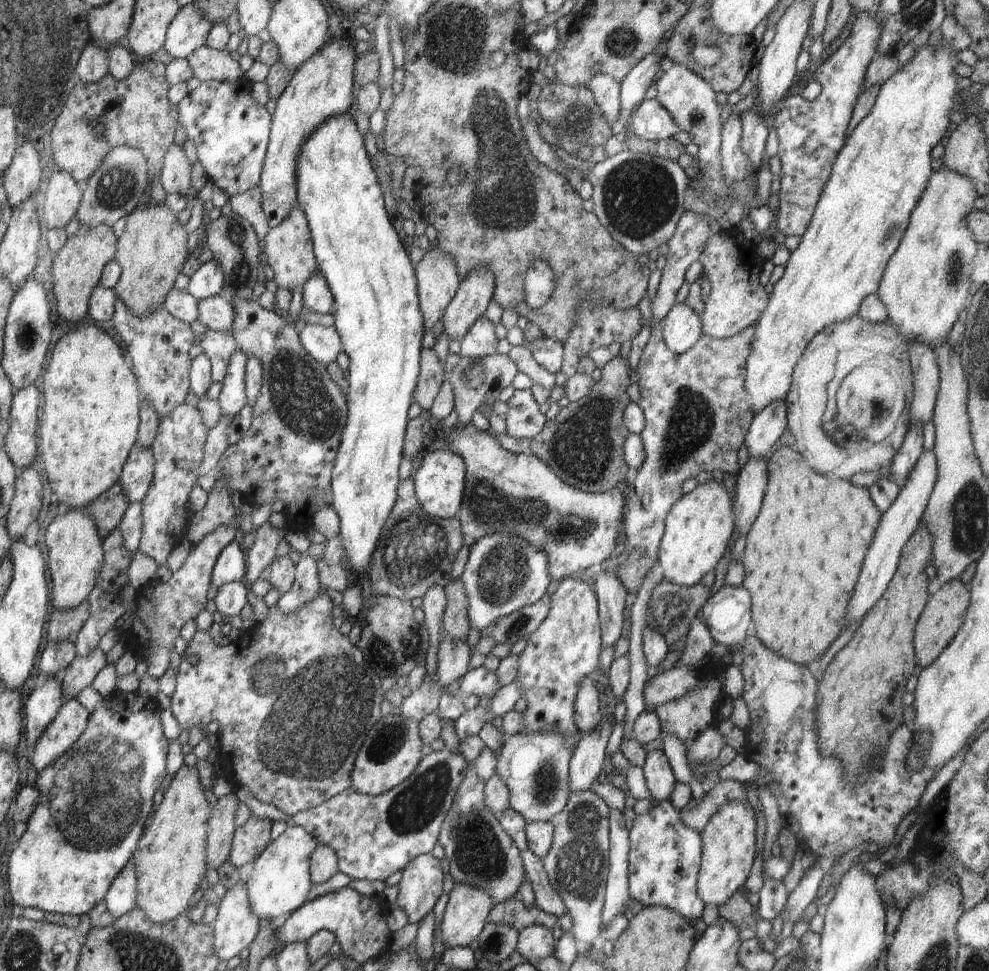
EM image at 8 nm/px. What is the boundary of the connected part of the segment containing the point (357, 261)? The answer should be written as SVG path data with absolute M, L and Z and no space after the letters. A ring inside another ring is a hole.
M346 112L320 123L319 127L316 127L315 131L312 131L312 134L309 134L305 143L302 144L296 168L297 204L302 209L302 212L304 212L304 216L306 216L310 227L313 251L318 261L318 269L320 269L321 274L324 275L334 297L334 304L336 304L336 312L334 312L333 315L335 318L334 328L340 335L343 351L349 356L349 365L347 368L349 374L347 379L349 382L349 392L346 396L348 405L347 419L331 474L331 489L333 494L331 505L339 516L339 535L343 540L345 556L346 560L348 560L348 568L350 568L351 572L353 572L354 569L356 570L355 575L351 574L351 577L353 580L356 580L356 576L364 573L364 571L367 572L367 568L371 563L371 558L376 548L376 543L380 538L382 528L384 528L386 519L397 497L397 486L400 482L398 479L398 468L400 468L400 460L402 460L403 456L405 430L407 422L409 421L408 408L410 408L410 403L414 398L413 394L420 372L419 358L421 350L423 349L420 344L424 336L425 326L423 324L423 314L419 307L419 294L417 292L415 270L412 268L410 258L408 254L406 254L404 246L400 243L400 238L386 212L384 195L379 183L378 174L371 165L371 158L365 147L365 137L360 135L352 112Z

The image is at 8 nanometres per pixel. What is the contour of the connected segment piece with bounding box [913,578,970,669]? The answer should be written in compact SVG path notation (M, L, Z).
M959 578L943 584L937 592L929 597L917 620L913 638L918 665L925 669L942 654L963 625L969 604L969 589Z

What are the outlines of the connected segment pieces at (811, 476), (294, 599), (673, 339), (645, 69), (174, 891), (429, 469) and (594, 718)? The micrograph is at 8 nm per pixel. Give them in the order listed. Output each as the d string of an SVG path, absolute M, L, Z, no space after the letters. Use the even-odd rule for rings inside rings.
M778 447L777 451L767 462L768 467L768 486L762 501L760 512L757 519L752 523L751 529L747 534L744 556L742 558L744 567L743 587L751 594L751 622L752 632L766 648L773 650L785 659L792 662L814 667L822 658L828 647L843 632L846 623L847 606L850 602L856 581L858 580L863 562L872 544L876 527L880 522L882 513L872 502L867 488L855 486L849 479L833 479L826 475L814 472L805 461L805 458L792 447Z
M301 553L295 564L295 581L287 593L281 593L276 605L284 614L290 614L303 604L314 600L320 592L318 567L310 553Z
M676 303L668 309L661 324L661 337L674 354L682 354L692 348L702 335L701 316L690 305Z
M654 51L643 56L621 82L621 111L618 120L612 125L614 136L620 137L625 134L634 110L646 98L646 90L650 88L654 76L660 70L660 60L663 57L664 55Z
M186 765L173 776L168 789L164 793L162 803L156 808L150 826L144 829L133 854L138 879L136 904L154 924L166 924L179 914L189 910L192 895L198 887L206 886L206 847L211 805L204 795L205 789L200 783L197 769Z
M437 445L435 449L430 449L426 453L412 478L416 498L429 515L437 516L438 519L451 519L457 516L462 504L462 496L464 496L466 478L465 462L460 455Z
M584 677L579 682L579 689L574 703L575 725L580 732L596 730L601 719L599 692L593 677Z

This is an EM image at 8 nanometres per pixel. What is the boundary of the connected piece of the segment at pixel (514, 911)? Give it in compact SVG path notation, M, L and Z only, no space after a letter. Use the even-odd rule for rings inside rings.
M517 895L494 904L488 923L510 925L518 932L536 923L553 930L554 926L559 924L559 918L542 910L536 903L527 907Z

